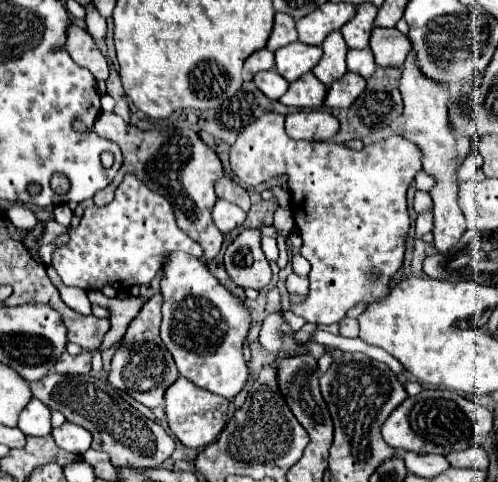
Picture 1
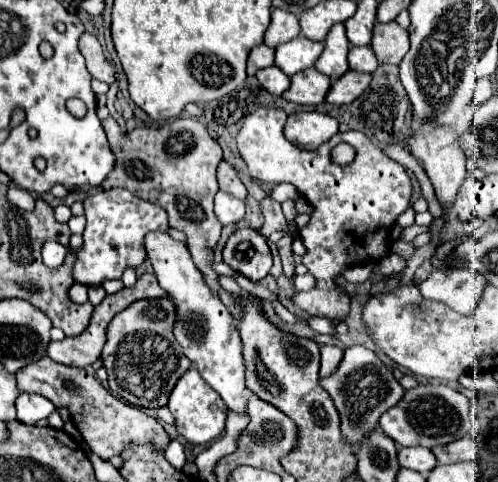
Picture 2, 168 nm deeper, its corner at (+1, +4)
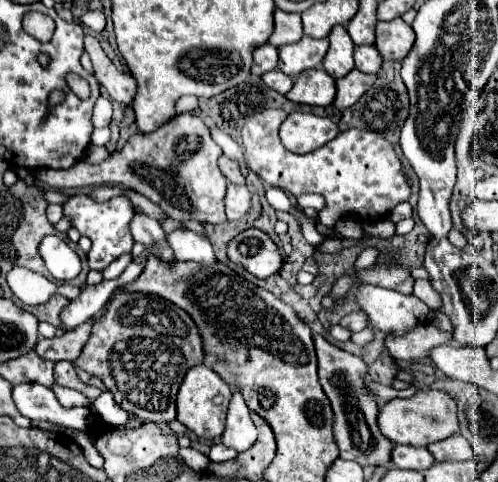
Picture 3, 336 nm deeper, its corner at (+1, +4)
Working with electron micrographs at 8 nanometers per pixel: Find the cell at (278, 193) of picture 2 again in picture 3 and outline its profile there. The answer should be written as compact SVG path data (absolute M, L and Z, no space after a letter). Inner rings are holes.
M302 194L302 196L298 196L296 200L298 200L298 206L300 206L300 208L310 206L310 208L314 208L316 212L320 212L320 210L324 208L324 198L318 196L318 194Z

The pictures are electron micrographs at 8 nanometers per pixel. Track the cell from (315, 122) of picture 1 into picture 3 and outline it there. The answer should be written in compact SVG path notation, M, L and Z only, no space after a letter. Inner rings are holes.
M292 112L280 126L280 140L290 152L306 154L312 152L332 138L336 138L338 126L324 116L308 112Z

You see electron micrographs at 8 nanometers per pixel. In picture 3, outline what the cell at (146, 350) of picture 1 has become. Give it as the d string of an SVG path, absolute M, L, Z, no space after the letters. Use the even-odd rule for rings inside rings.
M116 290L74 364L98 376L134 418L170 424L176 420L176 394L186 372L202 362L202 340L182 308L154 294Z

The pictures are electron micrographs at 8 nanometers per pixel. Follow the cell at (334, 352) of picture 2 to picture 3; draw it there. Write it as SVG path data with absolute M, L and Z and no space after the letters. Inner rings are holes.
M314 334L314 348L318 356L318 378L320 384L332 402L334 412L334 438L340 448L342 460L356 460L360 466L386 466L390 462L392 444L382 436L378 424L376 424L376 400L368 394L364 376L368 374L368 366L362 358L340 350L338 346L330 344L320 334Z

